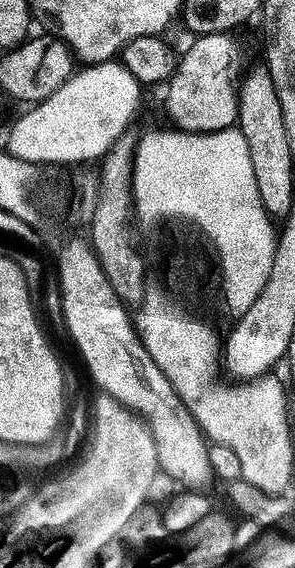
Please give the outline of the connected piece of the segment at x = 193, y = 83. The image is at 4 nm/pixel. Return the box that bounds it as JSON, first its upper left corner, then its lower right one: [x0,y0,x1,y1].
[166,35,240,135]

